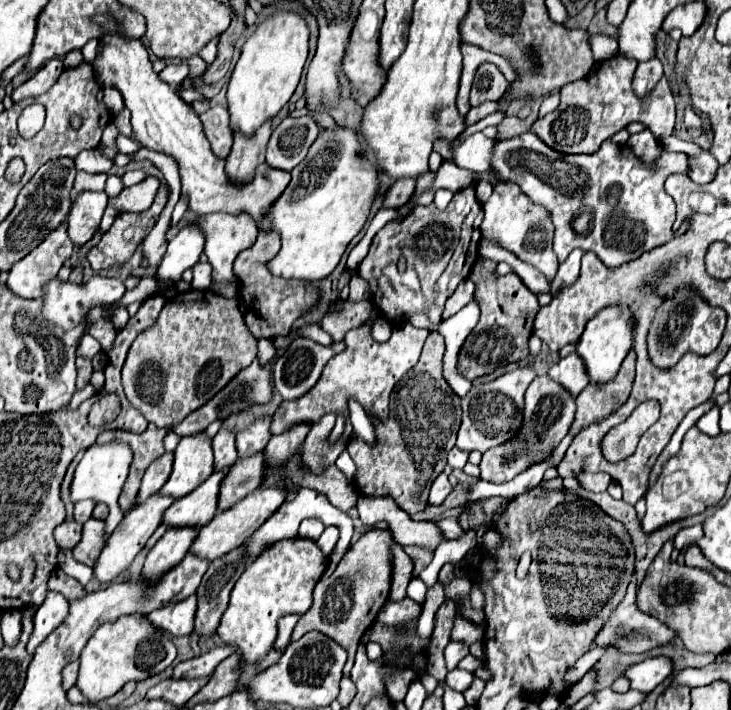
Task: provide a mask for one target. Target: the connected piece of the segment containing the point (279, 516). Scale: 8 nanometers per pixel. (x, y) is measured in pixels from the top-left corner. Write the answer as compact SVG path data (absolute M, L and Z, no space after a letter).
M300 488L298 496L296 496L290 504L282 504L282 506L280 506L280 508L278 508L278 510L276 510L276 512L260 526L260 528L258 528L258 530L242 544L242 554L244 554L248 560L258 558L270 544L274 544L274 542L284 538L296 538L302 520L304 520L304 518L314 517L318 518L318 520L322 520L326 526L330 526L330 524L340 526L340 536L342 536L342 556L344 556L344 552L346 552L348 546L350 546L350 538L352 538L352 520L350 520L350 516L348 516L346 512L334 508L334 506L330 504L330 500L326 500L324 494L320 494L318 490L312 490L312 488Z

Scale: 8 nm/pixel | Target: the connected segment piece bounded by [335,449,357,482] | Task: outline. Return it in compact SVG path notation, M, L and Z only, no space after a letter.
M347 449L340 454L335 462L335 465L346 475L350 482L353 482L357 468L352 458L350 458L350 454L348 453Z

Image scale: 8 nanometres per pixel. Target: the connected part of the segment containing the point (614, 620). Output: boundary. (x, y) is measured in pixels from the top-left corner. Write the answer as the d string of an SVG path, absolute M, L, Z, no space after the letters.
M636 574L630 581L630 588L622 600L622 604L614 610L614 616L610 616L610 620L604 624L602 632L598 634L598 640L594 642L594 646L604 646L604 644L610 644L610 646L618 646L622 648L624 652L646 652L654 646L660 646L660 644L666 644L674 638L674 632L670 628L666 628L666 624L662 624L660 620L654 620L654 616L650 614L644 614L638 604L636 604Z

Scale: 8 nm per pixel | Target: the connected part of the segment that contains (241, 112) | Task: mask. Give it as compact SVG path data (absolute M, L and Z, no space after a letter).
M274 12L258 24L256 32L242 46L240 60L234 66L228 84L228 110L232 132L254 136L254 132L272 120L282 106L292 98L304 62L308 58L308 26L294 12Z

